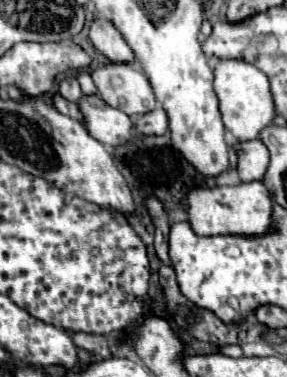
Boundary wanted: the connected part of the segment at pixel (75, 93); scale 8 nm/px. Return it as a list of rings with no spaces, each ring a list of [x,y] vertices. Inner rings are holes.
[[[64,76],[64,78],[60,80],[60,84],[58,84],[58,92],[60,92],[66,100],[70,100],[70,102],[76,102],[76,100],[82,96],[82,90],[80,90],[78,80],[76,80],[74,76]]]

